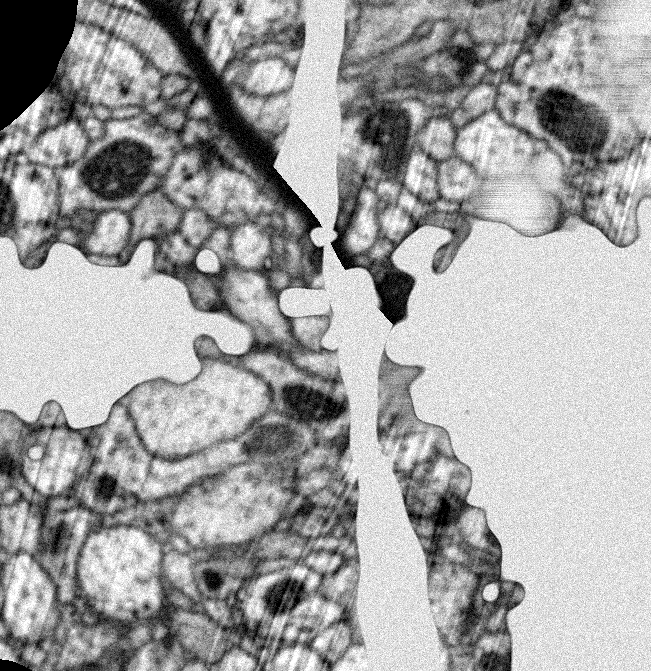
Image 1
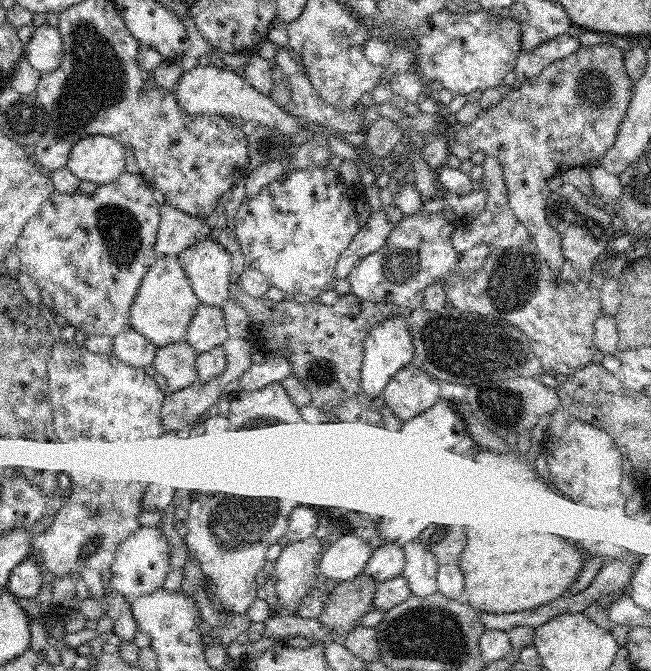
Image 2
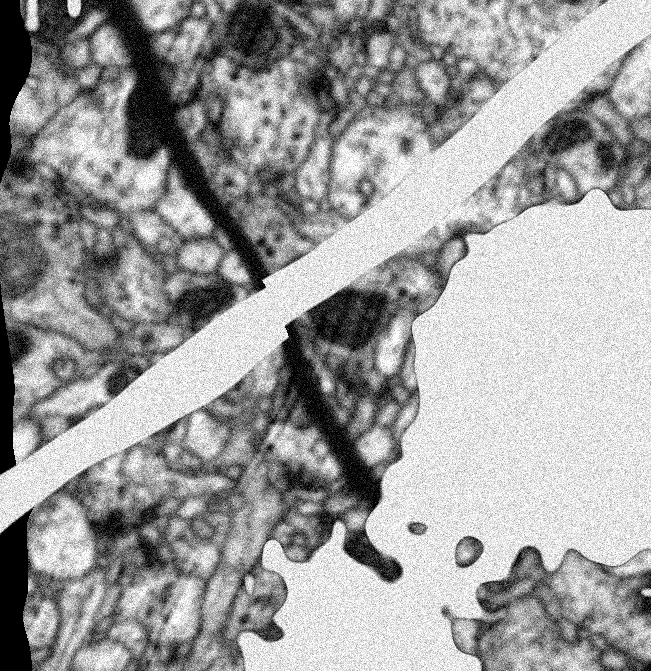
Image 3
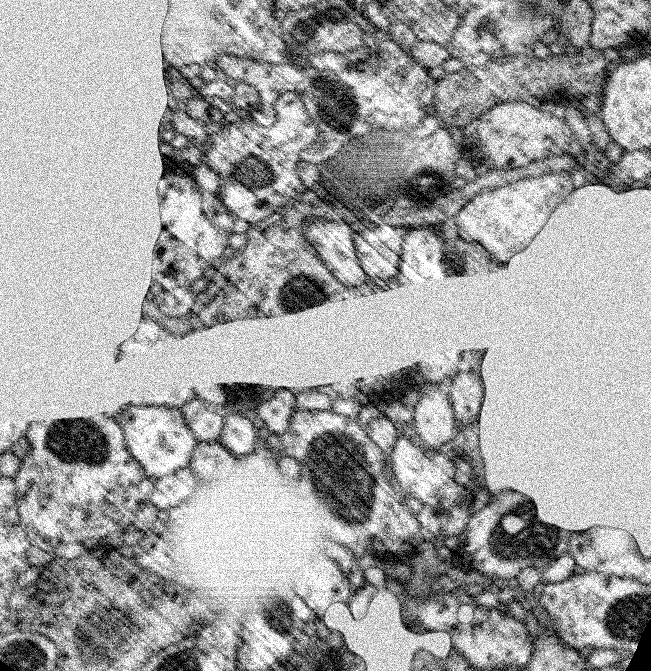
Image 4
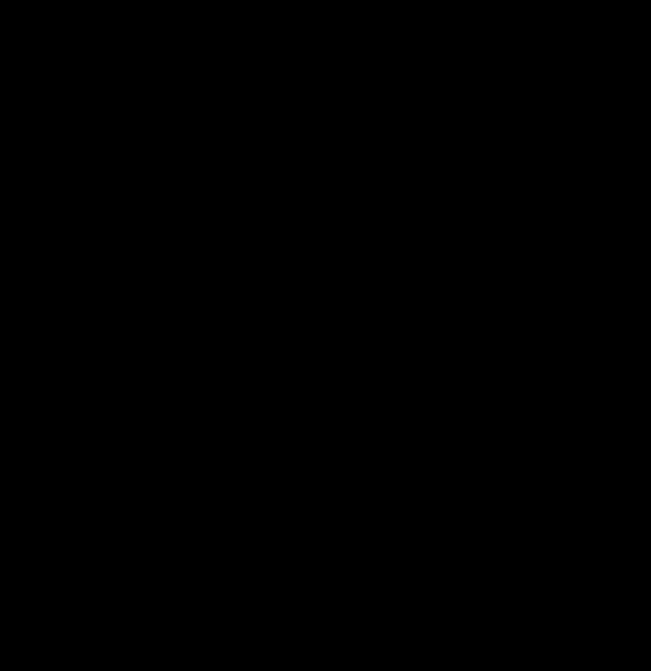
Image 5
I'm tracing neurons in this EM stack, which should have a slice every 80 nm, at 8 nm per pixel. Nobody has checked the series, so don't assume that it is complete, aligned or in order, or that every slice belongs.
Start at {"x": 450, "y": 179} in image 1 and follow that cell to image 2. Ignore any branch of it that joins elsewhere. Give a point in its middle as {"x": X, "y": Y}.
{"x": 206, "y": 331}

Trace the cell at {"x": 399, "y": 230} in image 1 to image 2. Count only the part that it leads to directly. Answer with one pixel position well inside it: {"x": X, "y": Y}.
{"x": 266, "y": 371}

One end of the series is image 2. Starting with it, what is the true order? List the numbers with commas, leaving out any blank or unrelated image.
2, 4, 3, 1

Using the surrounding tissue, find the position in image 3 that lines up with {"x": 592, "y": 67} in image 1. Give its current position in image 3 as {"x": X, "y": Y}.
{"x": 85, "y": 120}

